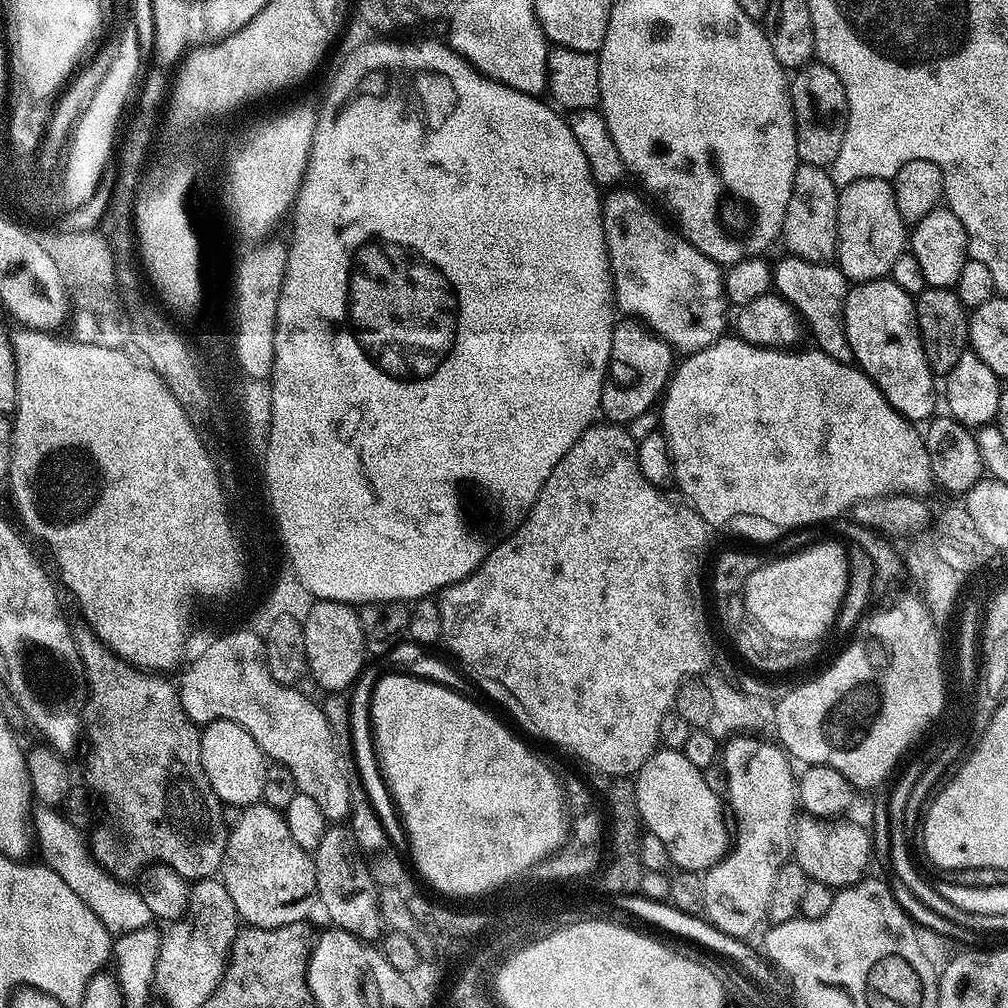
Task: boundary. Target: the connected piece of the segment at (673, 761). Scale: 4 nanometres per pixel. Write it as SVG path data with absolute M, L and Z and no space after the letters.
M657 750L643 764L640 771L635 773L634 783L640 820L648 827L645 829L659 838L662 846L666 846L669 861L677 869L685 872L703 873L705 870L715 869L716 864L730 850L730 820L726 815L726 804L721 793L710 790L710 786L706 786L703 771L696 768L694 762L690 762L690 758L684 756L683 751Z

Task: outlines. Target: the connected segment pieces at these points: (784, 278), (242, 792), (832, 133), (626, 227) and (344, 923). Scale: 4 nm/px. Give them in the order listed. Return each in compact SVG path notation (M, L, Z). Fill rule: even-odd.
M791 254L775 261L772 270L775 291L800 314L801 321L812 331L815 347L843 364L852 364L850 342L844 329L844 299L848 296L849 281L845 280L835 263L815 264Z
M215 720L213 724L203 725L200 734L200 761L210 786L216 791L217 798L224 804L247 806L261 799L262 786L266 782L268 773L266 757L264 751L258 746L258 742L254 742L254 738L250 738L250 734L238 722Z
M809 62L791 77L790 95L796 123L797 161L801 164L828 168L834 162L834 158L838 158L838 150L842 150L842 138L848 125L846 90L838 74L834 74L830 66Z
M622 187L609 191L612 193L602 200L615 307L619 311L621 308L625 317L635 318L648 331L655 332L673 349L681 348L684 354L710 346L725 335L724 327L730 324L721 265L706 258L683 235L672 233L644 205L643 195L635 196Z
M329 826L322 834L315 852L311 853L316 871L316 895L319 907L337 928L354 934L359 940L376 942L385 931L384 915L380 913L380 888L373 880L359 846L348 826Z

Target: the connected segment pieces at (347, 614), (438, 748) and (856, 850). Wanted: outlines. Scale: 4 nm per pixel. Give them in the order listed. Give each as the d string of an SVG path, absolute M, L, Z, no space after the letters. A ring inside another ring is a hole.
M316 600L303 617L304 637L306 638L307 675L320 688L328 692L351 689L366 667L364 635L360 625L359 611L351 604L340 600Z
M384 674L373 686L371 698L371 726L375 737L376 755L379 757L384 781L395 800L404 831L408 833L410 853L412 852L413 858L416 859L416 868L425 876L425 881L429 885L438 884L440 888L449 892L479 892L483 888L488 888L488 885L497 884L497 881L511 876L512 871L519 871L524 864L531 863L538 856L543 856L544 852L559 840L563 827L561 819L566 814L565 792L561 781L556 781L555 774L506 725L499 724L486 709L479 708L474 701L467 700L466 696L453 688L411 674L404 676Z
M801 815L795 821L792 834L792 856L805 872L808 880L817 880L826 887L839 890L849 884L857 884L865 879L868 856L873 855L872 842L867 831L864 832L848 818L821 818Z

